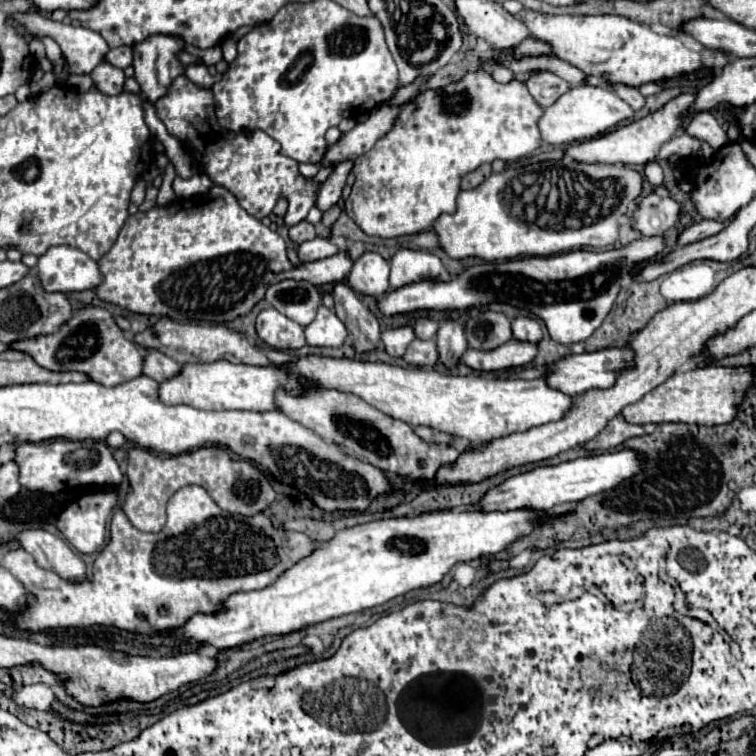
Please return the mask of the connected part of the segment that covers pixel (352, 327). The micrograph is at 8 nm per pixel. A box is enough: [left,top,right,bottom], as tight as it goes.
[333,282,379,354]

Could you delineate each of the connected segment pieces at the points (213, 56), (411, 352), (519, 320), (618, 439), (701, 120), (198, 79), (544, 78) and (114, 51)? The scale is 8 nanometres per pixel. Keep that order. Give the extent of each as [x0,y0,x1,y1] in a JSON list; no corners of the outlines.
[[184,44,221,66],[403,338,439,368],[513,316,541,342],[583,416,643,452],[685,112,729,150],[185,62,222,88],[525,72,569,108],[107,46,133,68]]

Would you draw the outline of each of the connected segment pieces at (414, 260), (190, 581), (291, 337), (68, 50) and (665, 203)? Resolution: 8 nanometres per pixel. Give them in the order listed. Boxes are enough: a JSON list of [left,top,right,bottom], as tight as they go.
[[391,250,451,288],[1,486,313,636],[257,306,307,350],[11,12,109,74],[631,194,679,236]]

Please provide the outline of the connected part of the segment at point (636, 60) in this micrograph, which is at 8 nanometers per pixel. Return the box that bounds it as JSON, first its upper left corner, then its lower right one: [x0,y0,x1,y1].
[525,16,733,88]

